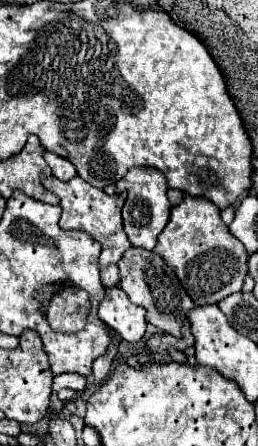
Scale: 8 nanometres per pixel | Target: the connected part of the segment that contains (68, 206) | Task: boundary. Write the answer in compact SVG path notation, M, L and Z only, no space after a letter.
M43 177L41 179L43 187L55 195L61 197L61 229L81 229L85 233L89 233L93 239L97 239L103 247L101 255L99 255L99 267L101 267L101 283L105 287L115 287L119 283L119 269L117 269L117 261L123 257L123 253L127 249L131 249L131 243L123 231L123 221L121 221L121 207L123 207L123 199L126 199L127 193L123 192L119 195L105 195L101 189L89 185L87 181L83 181L81 177L73 177L71 181L63 183L57 181L55 177Z

